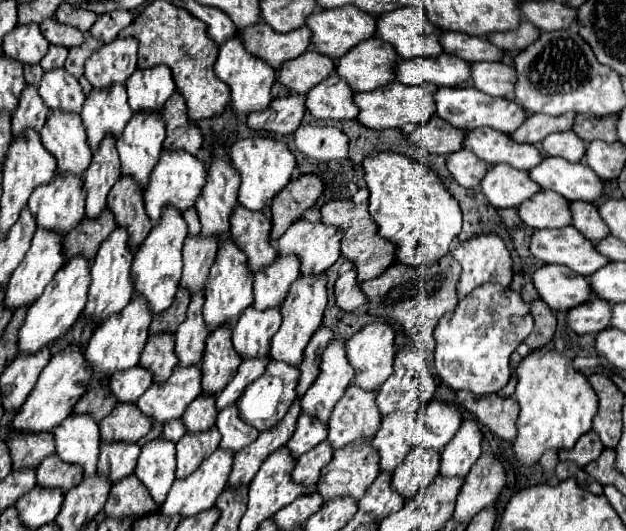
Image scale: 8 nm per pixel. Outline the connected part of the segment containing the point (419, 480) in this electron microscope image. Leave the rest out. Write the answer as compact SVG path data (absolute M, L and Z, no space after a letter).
M414 447L404 463L394 471L392 485L394 489L412 499L420 487L426 487L434 481L440 469L440 453L438 451L424 451L424 447Z

